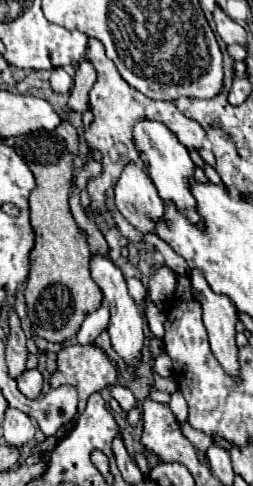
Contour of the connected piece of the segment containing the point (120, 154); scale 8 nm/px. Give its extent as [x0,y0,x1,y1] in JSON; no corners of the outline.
[86,39,206,215]

